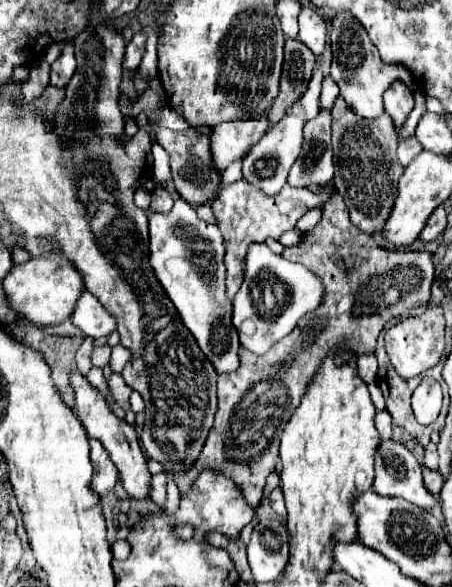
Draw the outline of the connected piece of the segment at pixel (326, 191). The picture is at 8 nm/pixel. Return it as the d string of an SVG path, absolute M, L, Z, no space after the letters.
M239 180L231 186L225 186L217 192L215 200L211 202L217 228L223 234L223 246L225 246L225 268L227 268L227 296L235 296L237 288L241 286L243 280L243 270L245 270L245 252L251 242L265 242L267 238L279 240L283 232L293 230L297 226L297 220L309 210L309 208L321 208L325 202L331 200L335 194L333 182L325 184L321 192L311 192L307 188L291 188L285 184L285 188L275 196L269 198L263 192L257 192L251 184L245 180Z

